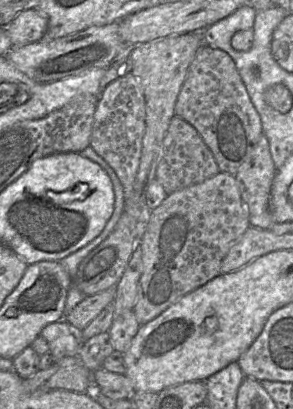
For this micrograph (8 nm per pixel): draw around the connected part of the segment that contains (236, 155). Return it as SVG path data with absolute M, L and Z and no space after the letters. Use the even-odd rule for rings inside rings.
M202 46L191 62L175 104L175 115L190 123L212 152L221 172L236 175L262 133L261 118L232 58L221 49Z

